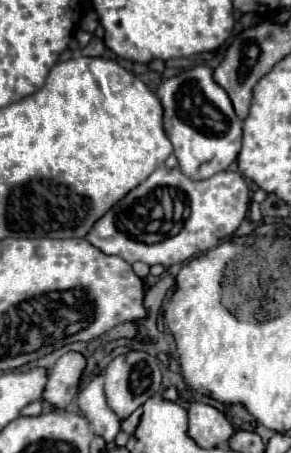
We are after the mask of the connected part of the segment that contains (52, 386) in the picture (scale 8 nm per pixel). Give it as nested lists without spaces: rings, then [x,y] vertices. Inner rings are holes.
[[[66,353],[62,355],[52,373],[48,375],[42,399],[56,409],[66,409],[72,399],[78,395],[80,375],[84,371],[84,357],[80,353]]]

